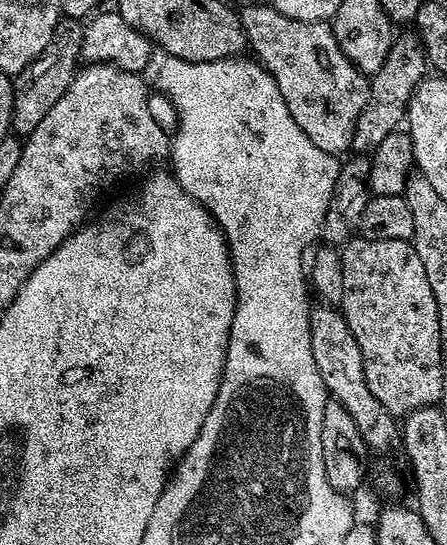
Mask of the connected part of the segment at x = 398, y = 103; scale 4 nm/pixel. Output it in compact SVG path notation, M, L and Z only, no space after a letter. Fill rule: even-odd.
M415 33L409 35L397 34L390 45L390 53L378 69L370 77L368 85L368 100L357 119L357 125L353 133L351 150L356 153L371 152L379 143L386 141L390 133L397 130L405 122L408 114L408 103L412 100L412 94L426 78L426 72L430 64L424 58L424 46L420 43L420 36Z

